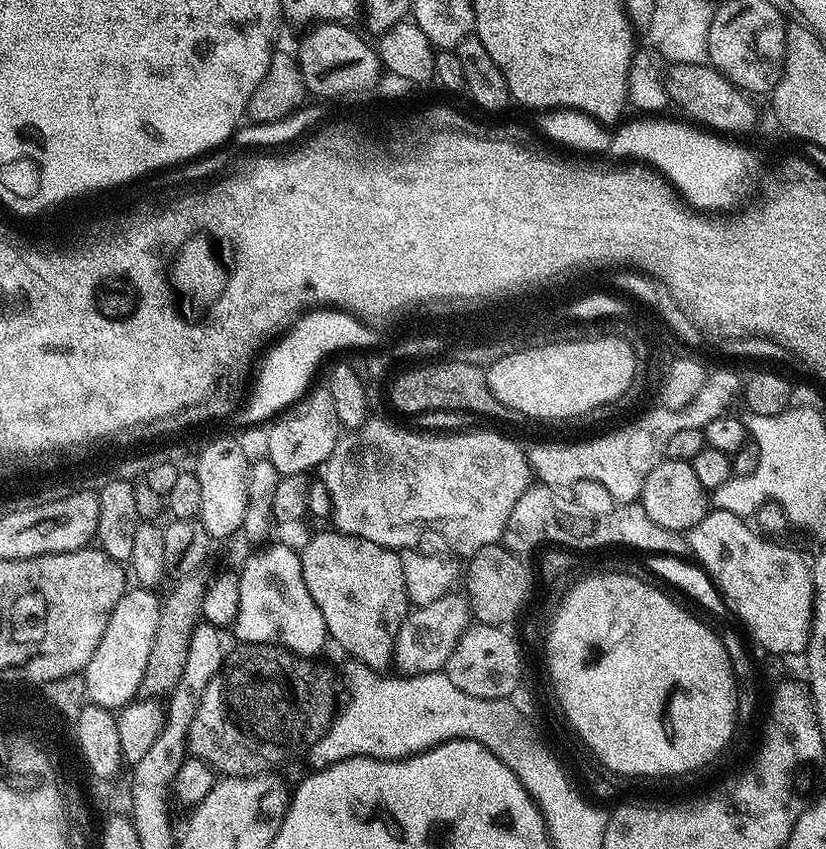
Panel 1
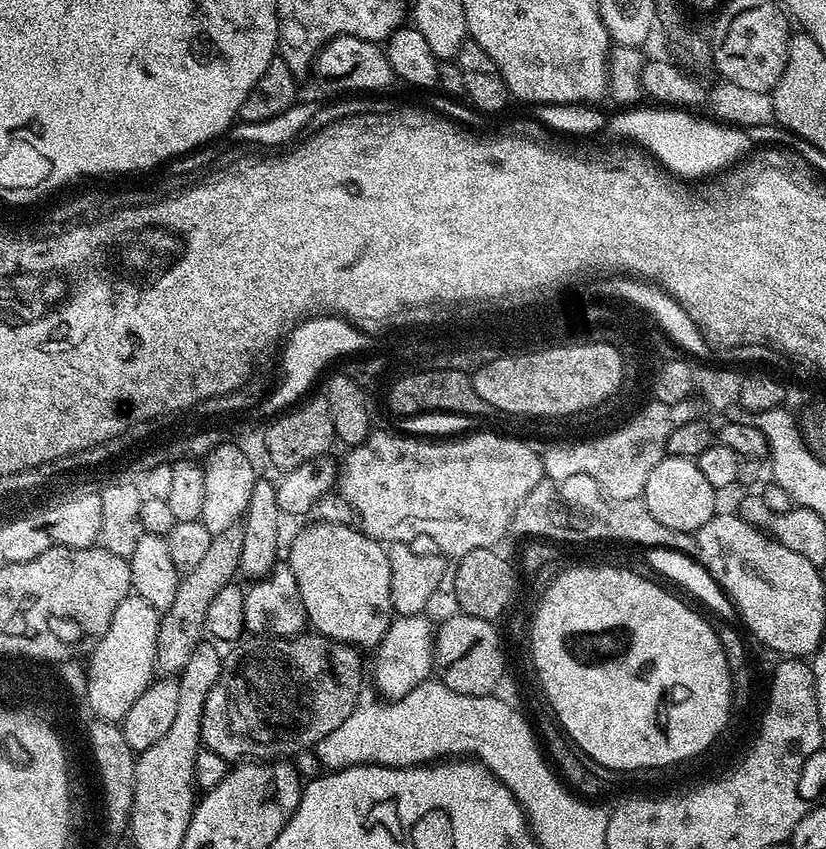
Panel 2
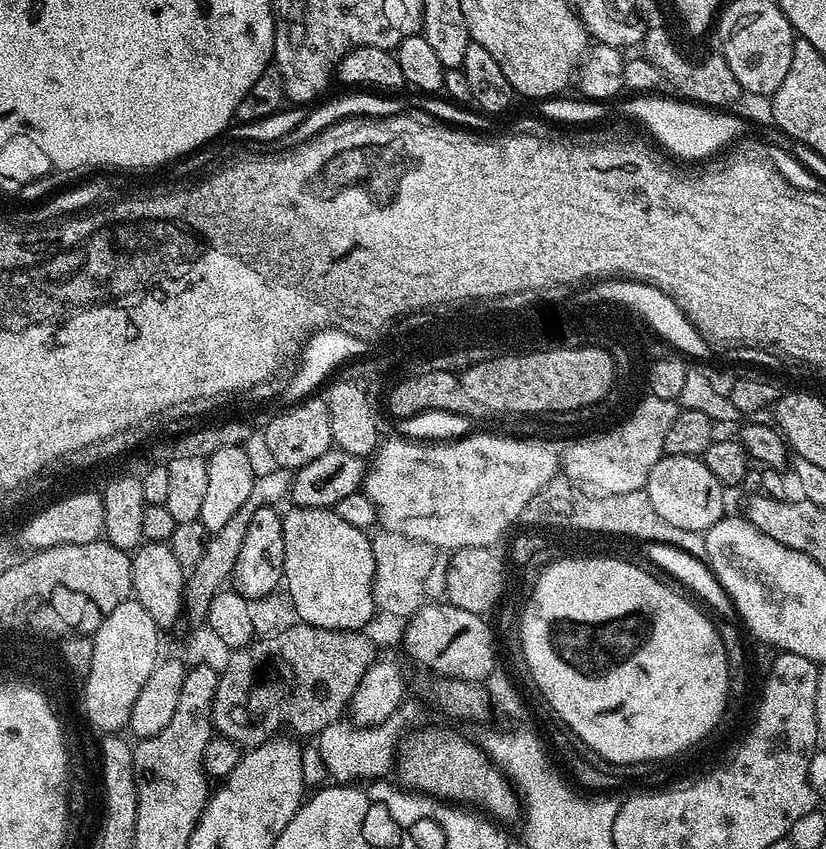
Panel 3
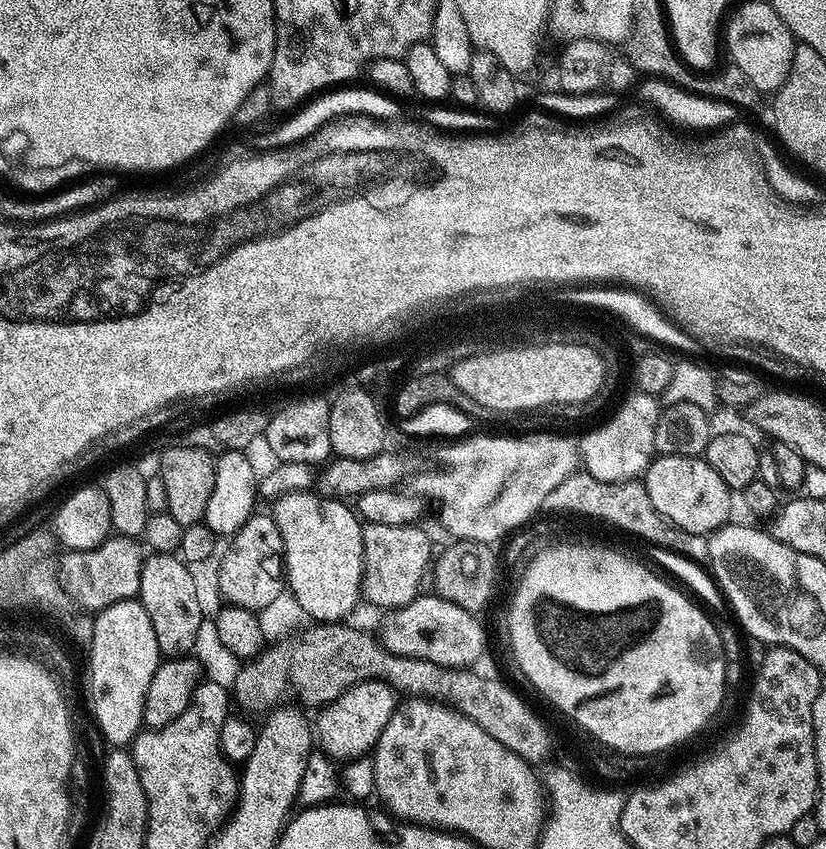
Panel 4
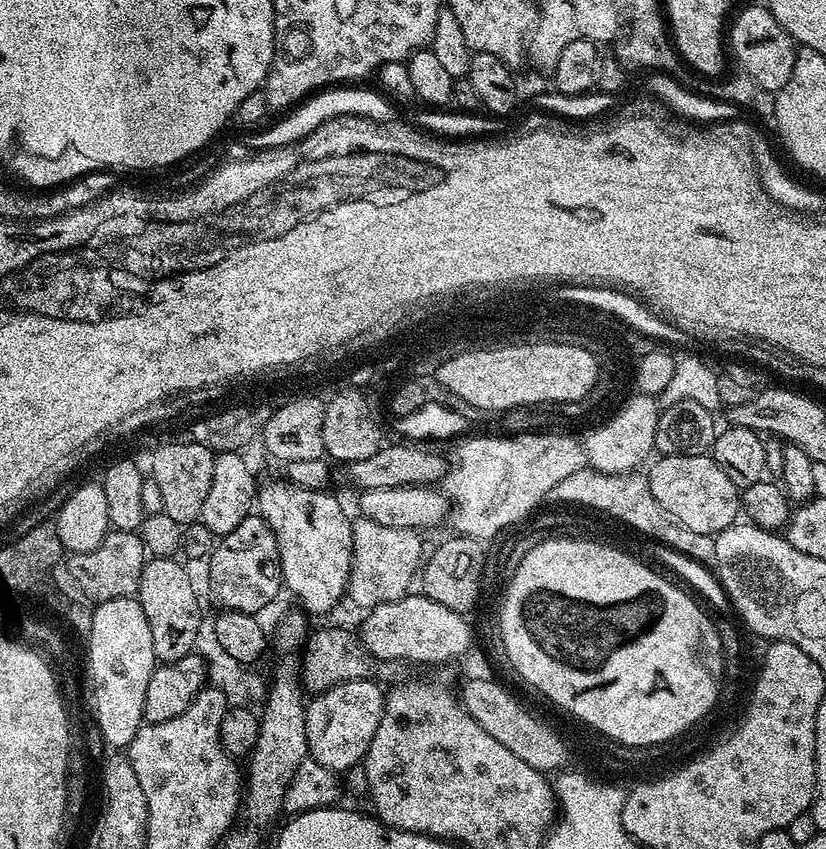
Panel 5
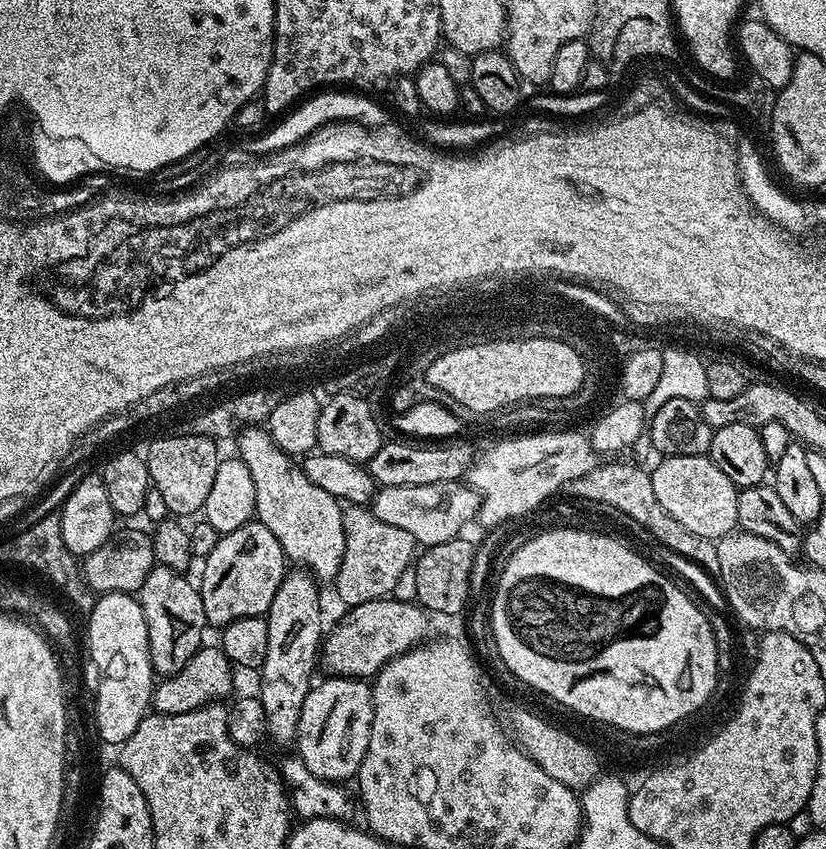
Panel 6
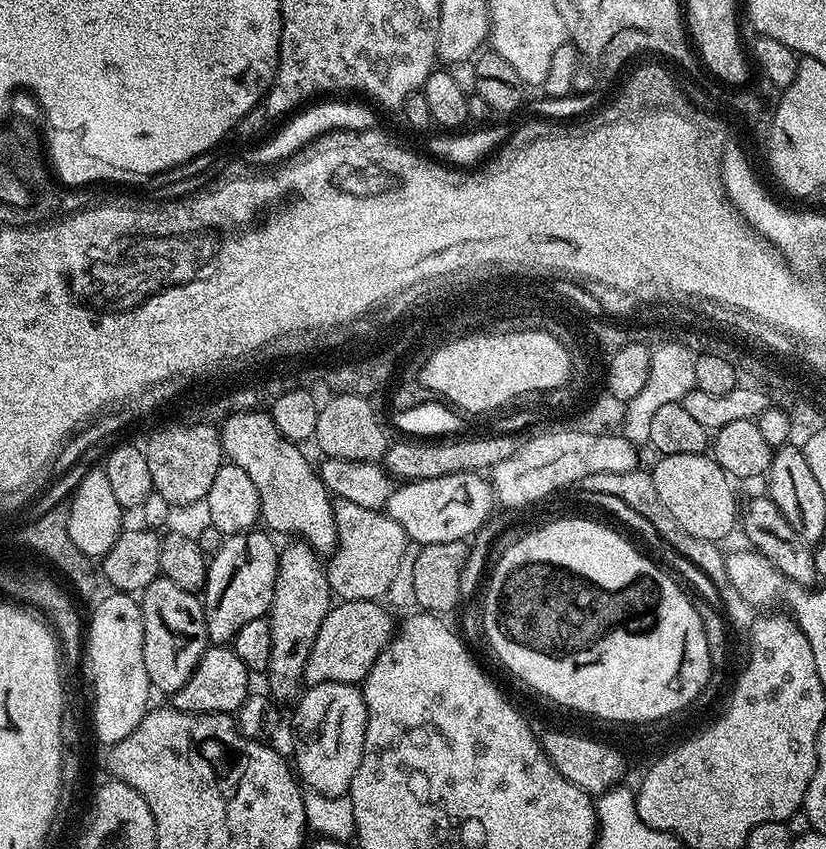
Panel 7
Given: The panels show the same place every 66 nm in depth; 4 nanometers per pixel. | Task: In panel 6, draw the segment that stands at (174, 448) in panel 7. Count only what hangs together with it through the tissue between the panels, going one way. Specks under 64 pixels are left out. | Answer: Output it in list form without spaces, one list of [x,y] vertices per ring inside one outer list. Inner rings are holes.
[[[160,436],[146,451],[148,473],[152,479],[151,487],[162,494],[169,513],[176,518],[185,518],[201,511],[210,494],[210,486],[214,486],[214,474],[218,474],[218,466],[222,459],[217,441],[204,436]]]

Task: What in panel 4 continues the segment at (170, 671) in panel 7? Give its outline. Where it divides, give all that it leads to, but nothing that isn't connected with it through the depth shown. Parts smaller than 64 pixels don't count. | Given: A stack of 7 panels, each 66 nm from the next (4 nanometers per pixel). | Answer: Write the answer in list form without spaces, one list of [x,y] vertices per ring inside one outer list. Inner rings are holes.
[[[158,552],[149,555],[142,566],[142,582],[140,583],[140,605],[150,614],[150,623],[154,626],[154,638],[158,638],[158,646],[165,657],[175,658],[189,653],[198,632],[198,626],[206,619],[206,612],[200,609],[200,592],[196,589],[196,580],[192,577],[193,569],[180,559],[179,555]]]

